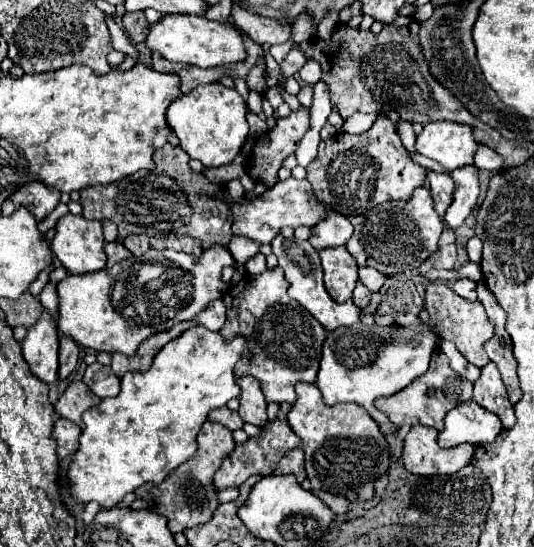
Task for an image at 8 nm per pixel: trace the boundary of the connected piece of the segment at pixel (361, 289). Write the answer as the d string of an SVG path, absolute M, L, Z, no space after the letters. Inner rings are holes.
M357 283L355 291L353 291L353 303L359 307L359 309L365 309L371 301L371 291L363 285L363 283Z

